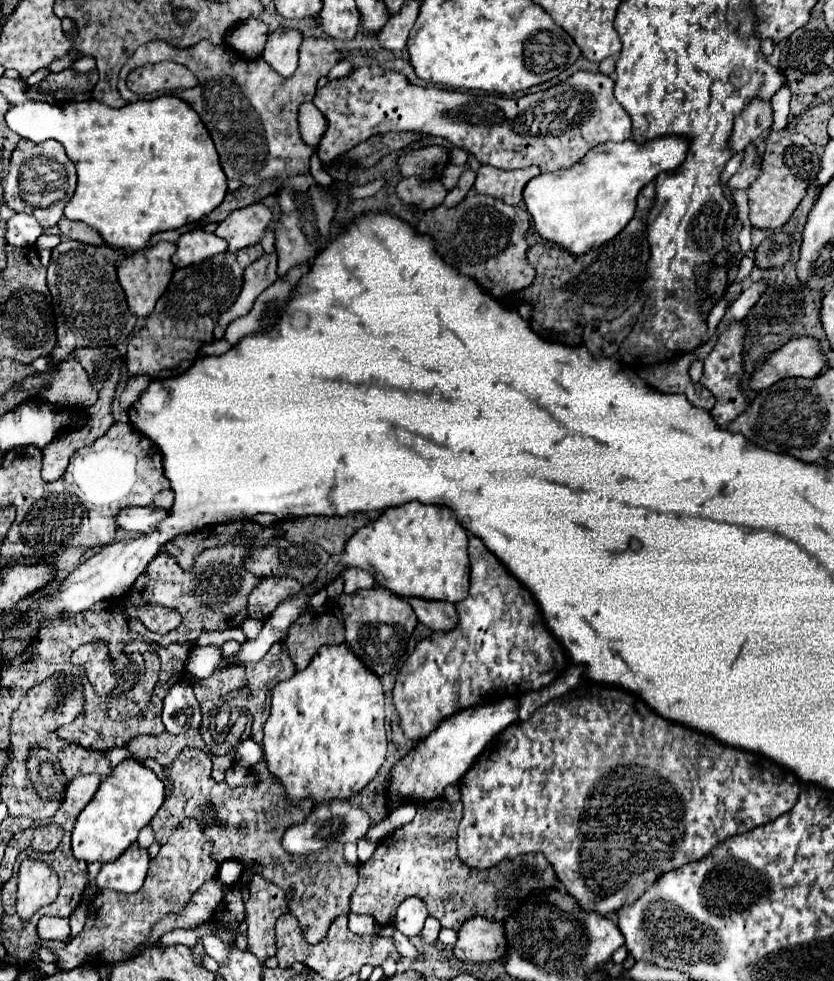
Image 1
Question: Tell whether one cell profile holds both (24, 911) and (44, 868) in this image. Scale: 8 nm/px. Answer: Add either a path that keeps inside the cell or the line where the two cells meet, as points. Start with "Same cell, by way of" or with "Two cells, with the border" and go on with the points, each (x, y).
Same cell, by way of (26, 910)

